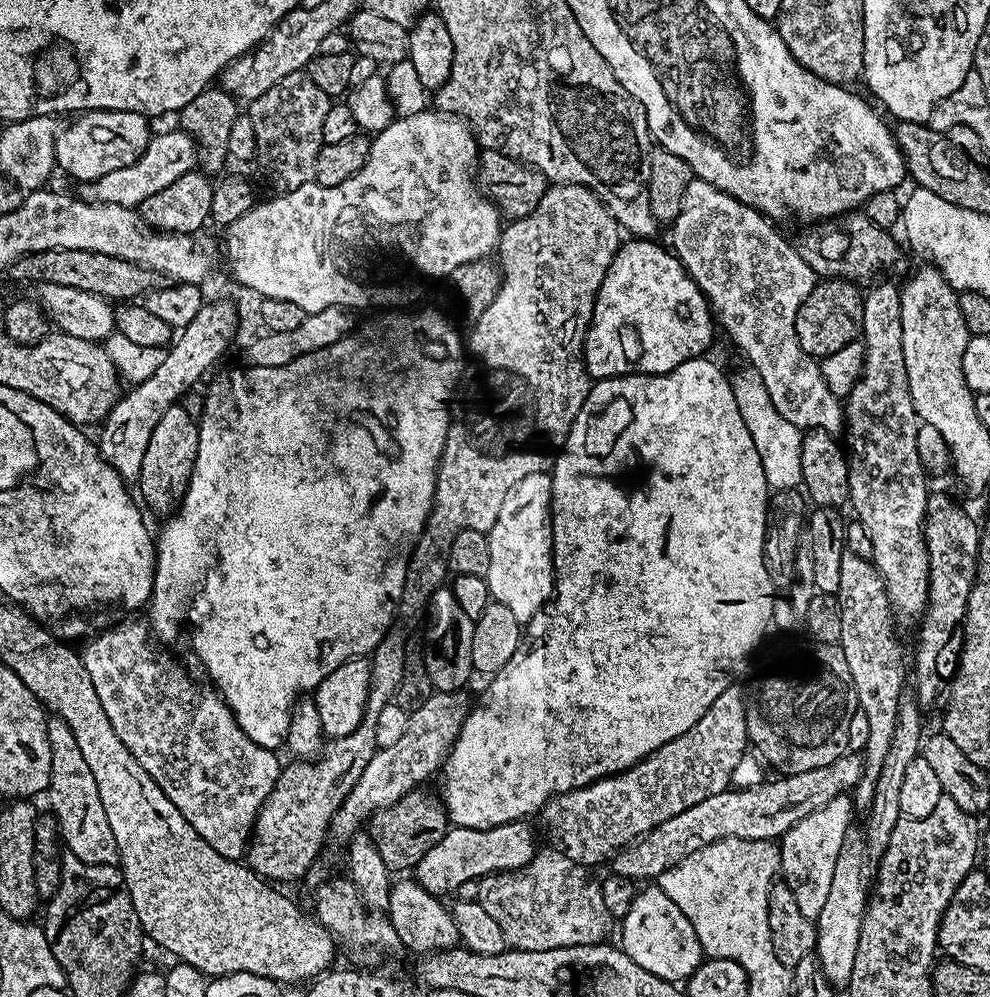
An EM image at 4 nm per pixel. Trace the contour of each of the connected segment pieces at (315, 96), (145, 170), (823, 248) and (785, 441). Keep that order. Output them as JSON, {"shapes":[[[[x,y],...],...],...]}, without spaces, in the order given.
{"shapes":[[[[307,71],[286,74],[282,82],[274,82],[274,86],[266,90],[266,94],[262,94],[247,105],[246,114],[254,124],[257,138],[255,163],[260,163],[265,178],[276,187],[277,193],[293,192],[298,186],[315,181],[314,166],[318,164],[318,150],[325,144],[322,138],[322,126],[332,105],[333,101],[314,83],[314,78],[310,78]]],[[[181,130],[164,132],[161,136],[153,135],[148,141],[146,150],[135,164],[124,164],[122,170],[110,170],[97,180],[90,180],[79,185],[79,199],[90,204],[113,204],[139,209],[150,194],[158,194],[158,190],[166,190],[170,182],[178,182],[182,174],[193,171],[197,167],[196,141]]],[[[863,211],[849,212],[827,221],[823,227],[809,228],[812,229],[798,240],[798,247],[802,258],[816,271],[817,277],[871,281],[881,275],[880,268],[892,268],[900,260],[900,248],[892,237],[893,233],[871,224]]],[[[744,366],[737,376],[731,377],[734,398],[738,402],[738,410],[754,438],[754,446],[762,458],[762,470],[766,474],[766,482],[772,490],[796,490],[802,484],[802,430],[794,426],[794,422],[786,422],[782,414],[770,402],[770,394],[762,382],[762,378],[751,366]]]]}

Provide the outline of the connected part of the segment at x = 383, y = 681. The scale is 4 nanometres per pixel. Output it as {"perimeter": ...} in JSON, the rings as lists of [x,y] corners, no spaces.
{"perimeter":[[[553,183],[542,194],[542,202],[538,202],[538,206],[526,216],[526,218],[518,218],[517,220],[505,223],[500,233],[500,243],[498,245],[498,253],[500,252],[500,260],[498,259],[498,267],[502,273],[500,278],[500,289],[494,298],[494,302],[490,302],[490,306],[486,306],[486,310],[482,310],[480,316],[475,317],[472,328],[472,337],[469,338],[468,344],[466,340],[466,348],[472,351],[472,365],[467,365],[466,375],[462,380],[462,388],[464,384],[464,393],[457,395],[454,400],[454,407],[450,412],[448,421],[448,433],[446,434],[446,446],[440,455],[440,465],[436,471],[436,494],[432,499],[432,509],[428,515],[428,521],[424,523],[424,529],[416,548],[412,552],[411,558],[408,560],[408,573],[406,574],[406,586],[404,587],[404,596],[400,599],[400,611],[396,614],[396,623],[389,628],[388,633],[382,638],[382,642],[375,650],[372,651],[370,663],[372,665],[372,681],[370,682],[370,690],[368,691],[368,709],[364,711],[364,720],[358,726],[358,730],[354,730],[354,734],[346,734],[345,736],[337,736],[329,739],[325,743],[323,752],[318,756],[318,762],[296,762],[293,768],[285,767],[280,775],[280,782],[272,789],[267,800],[264,802],[264,807],[260,809],[260,814],[256,818],[256,826],[252,833],[250,847],[246,853],[246,863],[252,871],[257,872],[259,876],[264,877],[269,882],[280,882],[276,880],[300,880],[312,868],[312,863],[320,856],[320,851],[324,848],[324,839],[329,839],[330,829],[332,827],[332,819],[337,810],[342,806],[342,802],[346,802],[346,798],[350,794],[350,790],[354,790],[354,786],[358,782],[358,778],[362,778],[362,770],[366,770],[366,765],[370,763],[370,758],[376,752],[376,723],[378,722],[378,714],[382,714],[382,710],[390,701],[397,695],[400,684],[404,680],[404,668],[407,666],[407,654],[410,649],[408,643],[408,632],[412,632],[420,624],[420,619],[425,619],[426,613],[429,611],[432,603],[432,595],[442,587],[445,587],[446,581],[450,576],[450,548],[458,534],[462,534],[462,530],[478,530],[482,533],[488,533],[494,526],[494,522],[498,522],[498,514],[502,511],[502,502],[506,502],[506,498],[510,494],[510,490],[514,490],[514,486],[518,486],[518,482],[522,482],[522,478],[530,478],[530,474],[538,474],[539,472],[548,472],[552,465],[556,463],[556,457],[564,443],[568,441],[570,430],[574,426],[574,422],[578,418],[578,414],[582,410],[582,406],[586,402],[588,392],[591,390],[594,383],[591,376],[586,370],[586,362],[584,361],[584,339],[588,333],[588,327],[592,321],[592,315],[596,313],[596,299],[598,298],[598,290],[602,286],[602,278],[606,278],[606,270],[610,270],[610,266],[614,262],[614,254],[620,249],[622,243],[622,229],[620,223],[608,213],[608,208],[600,200],[600,197],[594,195],[589,188],[581,184],[558,184]]]}

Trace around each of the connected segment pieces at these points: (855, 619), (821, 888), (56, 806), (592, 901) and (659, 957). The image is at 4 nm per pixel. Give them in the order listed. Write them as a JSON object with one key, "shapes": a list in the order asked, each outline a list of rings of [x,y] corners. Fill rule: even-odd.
{"shapes":[[[[849,551],[842,554],[838,597],[842,612],[842,636],[838,647],[846,654],[846,666],[850,666],[859,711],[864,712],[870,721],[870,742],[866,742],[862,753],[864,773],[854,789],[855,803],[868,806],[876,794],[876,783],[894,738],[898,706],[905,695],[904,652],[892,629],[894,609],[884,589],[884,580],[871,560],[858,558]]],[[[847,795],[834,798],[826,802],[826,806],[806,814],[806,818],[799,820],[779,841],[783,883],[787,884],[794,894],[794,902],[798,902],[802,914],[806,914],[806,918],[813,922],[818,918],[818,914],[822,914],[822,906],[830,895],[834,864],[838,862],[844,839],[853,827],[852,808],[854,809],[853,801]]],[[[59,718],[48,720],[48,745],[50,746],[50,782],[46,789],[46,797],[52,803],[51,815],[60,823],[60,838],[63,847],[76,855],[82,862],[94,864],[119,865],[120,851],[114,838],[114,830],[110,830],[110,822],[106,819],[106,809],[102,806],[102,798],[98,798],[98,786],[94,783],[94,773],[78,746],[78,738]]],[[[544,846],[524,868],[498,872],[480,880],[476,903],[502,926],[509,945],[522,952],[602,944],[614,927],[602,898],[600,880],[588,877],[589,869],[571,861],[556,848]]],[[[644,886],[637,891],[634,906],[630,906],[630,914],[626,914],[621,928],[624,929],[620,932],[619,947],[630,959],[638,962],[642,970],[663,980],[687,981],[705,959],[698,934],[694,934],[694,926],[690,926],[690,918],[670,902],[659,886]]]]}

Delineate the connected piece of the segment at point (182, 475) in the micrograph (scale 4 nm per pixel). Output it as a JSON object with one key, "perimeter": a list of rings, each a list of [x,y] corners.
{"perimeter":[[[183,403],[170,406],[170,410],[162,414],[158,426],[154,426],[154,434],[150,434],[150,446],[146,446],[146,455],[142,457],[138,477],[139,499],[145,505],[148,503],[154,511],[164,512],[163,514],[171,513],[184,499],[196,465],[200,425],[197,417],[191,416],[184,407]]]}

